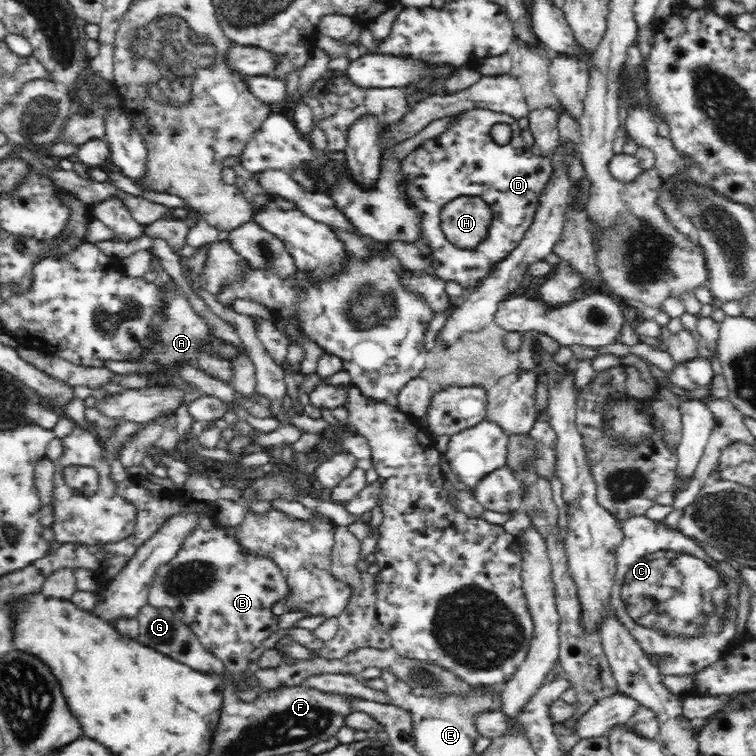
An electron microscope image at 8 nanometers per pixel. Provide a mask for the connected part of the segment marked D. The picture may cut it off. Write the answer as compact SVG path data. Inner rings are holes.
M472 108L456 114L451 126L439 137L426 139L401 162L405 180L409 181L409 196L412 197L413 204L420 210L423 217L423 242L430 248L430 255L434 258L434 274L445 282L452 280L458 282L468 291L473 289L480 279L487 276L492 266L498 264L500 260L504 260L524 238L524 234L532 222L534 211L538 207L540 194L552 176L552 164L550 158L538 157L528 148L528 144L522 139L521 132L522 129L518 126L518 121L509 114ZM500 122L516 124L508 144L496 143L490 134L492 126L496 126ZM458 196L478 196L489 205L492 211L488 234L482 238L478 245L467 250L460 250L448 241L441 230L440 211L450 200L454 200Z

